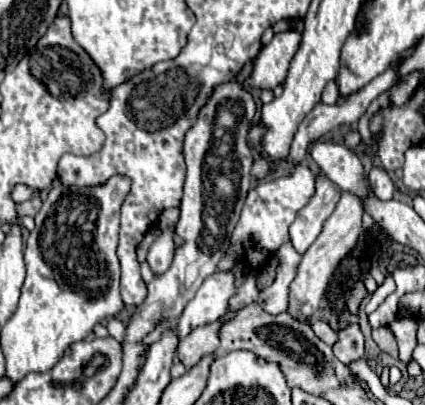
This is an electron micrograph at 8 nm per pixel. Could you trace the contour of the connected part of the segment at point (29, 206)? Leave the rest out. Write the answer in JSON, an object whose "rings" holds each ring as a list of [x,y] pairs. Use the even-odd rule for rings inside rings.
{"rings":[[[34,195],[32,199],[28,199],[28,201],[24,201],[24,203],[18,203],[16,213],[18,213],[18,217],[24,217],[24,215],[34,217],[34,215],[40,211],[40,207],[42,207],[42,201],[40,201],[40,197]]]}

